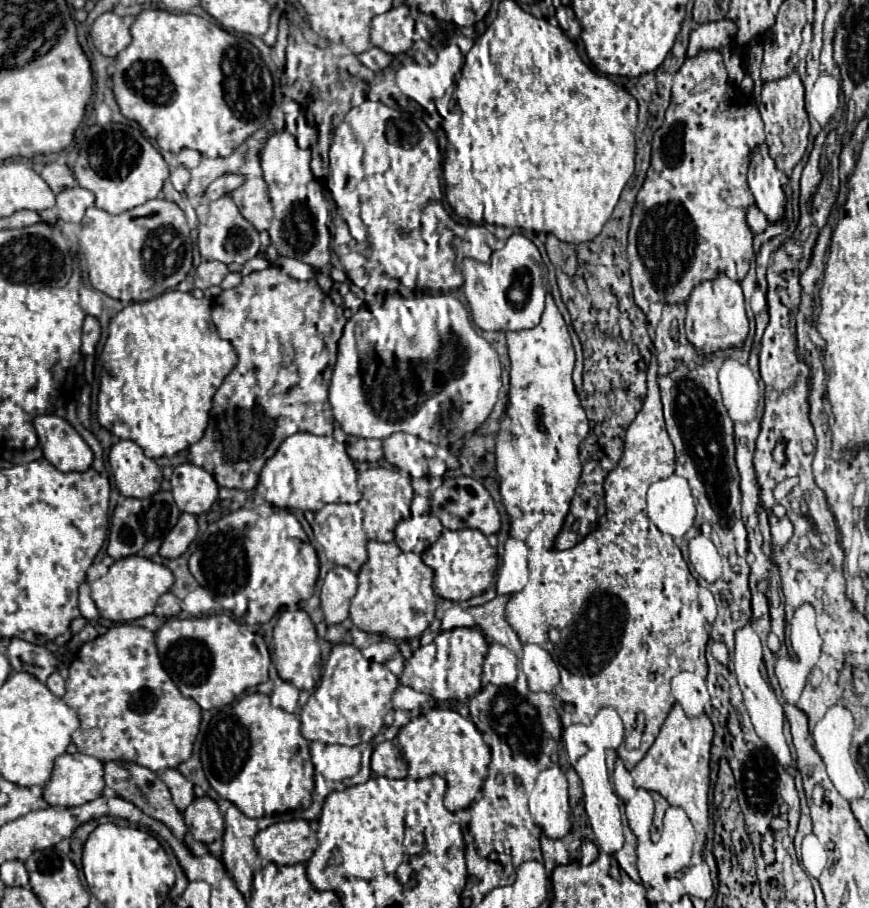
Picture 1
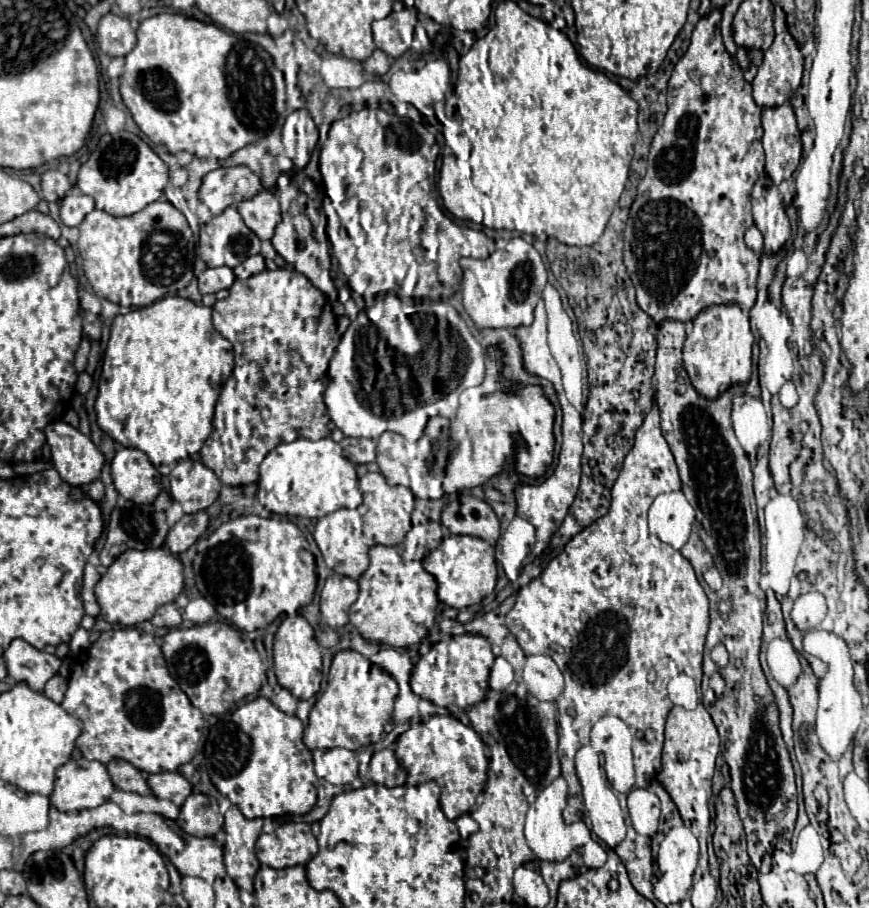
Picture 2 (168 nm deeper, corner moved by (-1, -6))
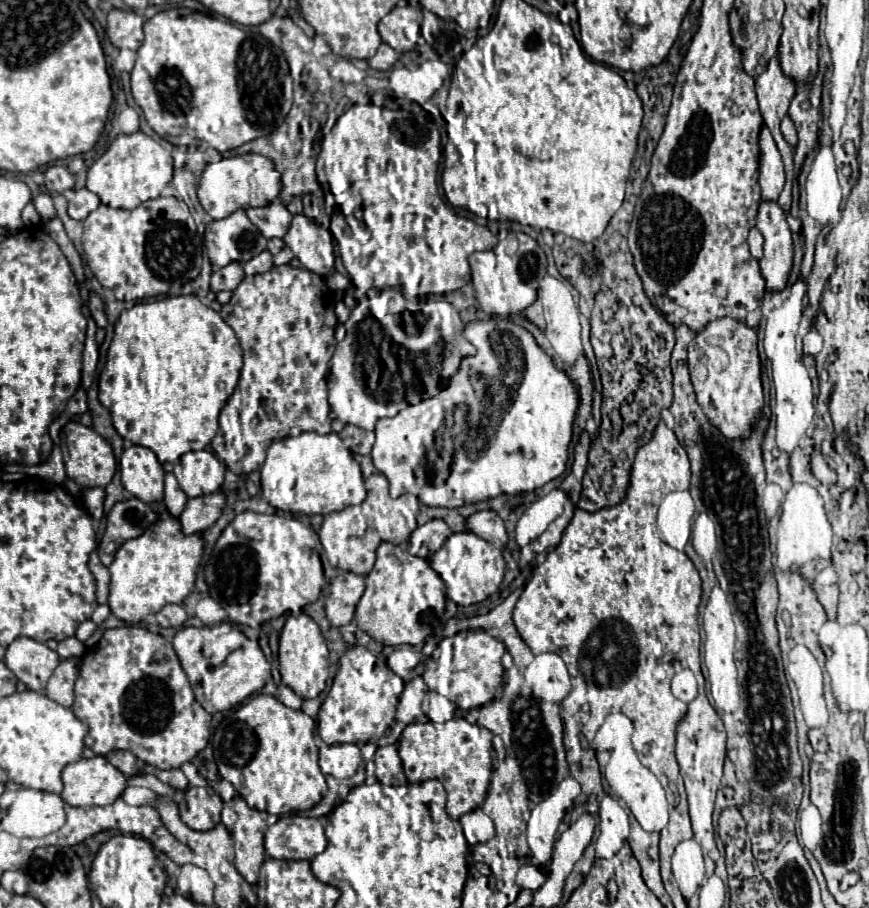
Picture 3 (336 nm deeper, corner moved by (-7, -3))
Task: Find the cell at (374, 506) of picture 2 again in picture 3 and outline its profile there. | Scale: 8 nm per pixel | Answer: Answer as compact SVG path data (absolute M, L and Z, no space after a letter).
M372 474L370 478L364 479L364 488L366 498L360 504L352 504L340 512L328 514L318 532L330 564L360 576L366 576L366 572L372 570L376 550L382 542L404 544L416 528L416 512L410 506L410 494L390 498L388 480L384 474Z

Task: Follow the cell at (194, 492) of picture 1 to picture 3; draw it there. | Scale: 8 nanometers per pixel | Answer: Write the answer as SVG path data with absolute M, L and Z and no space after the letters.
M208 450L186 452L174 464L174 476L188 498L220 492L224 484L224 474L226 466L216 458L214 452Z

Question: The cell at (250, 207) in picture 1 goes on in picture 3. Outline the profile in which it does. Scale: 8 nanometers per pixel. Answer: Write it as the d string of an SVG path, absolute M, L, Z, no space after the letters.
M274 200L264 208L248 208L246 214L266 238L282 238L288 232L292 220L292 214L282 204L282 200Z

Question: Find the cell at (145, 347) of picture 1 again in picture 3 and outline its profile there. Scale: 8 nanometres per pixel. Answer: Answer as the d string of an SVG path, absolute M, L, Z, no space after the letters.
M170 296L170 298L154 300L154 302L140 302L134 308L124 310L120 314L120 318L116 322L112 344L108 348L106 366L104 366L104 372L100 374L100 380L98 380L98 388L100 388L98 398L100 398L102 404L112 404L110 406L112 424L114 424L114 428L118 430L118 434L122 438L130 440L132 444L146 446L146 448L154 450L160 462L176 462L184 452L204 450L210 444L210 440L214 438L214 434L218 430L220 408L232 396L232 392L234 392L234 388L238 384L238 378L240 378L240 370L242 370L242 348L240 348L240 342L238 342L234 330L222 320L222 316L218 312L214 312L210 306L202 304L198 300L198 296Z

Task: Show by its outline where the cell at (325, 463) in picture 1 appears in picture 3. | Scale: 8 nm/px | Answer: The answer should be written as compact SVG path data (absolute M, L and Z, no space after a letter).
M302 432L296 438L272 442L260 474L262 496L270 506L276 510L308 516L322 514L323 522L326 514L338 512L352 504L360 504L366 498L360 464L354 460L352 452L344 446L336 432L324 436L316 432Z

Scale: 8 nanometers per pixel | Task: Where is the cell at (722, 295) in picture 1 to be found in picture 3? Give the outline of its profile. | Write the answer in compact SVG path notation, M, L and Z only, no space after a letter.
M728 316L708 322L688 344L688 368L698 404L726 438L746 438L750 426L760 418L764 394L756 346L758 338L754 328Z

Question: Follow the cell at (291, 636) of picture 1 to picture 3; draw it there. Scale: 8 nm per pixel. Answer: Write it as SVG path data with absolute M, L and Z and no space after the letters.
M298 614L290 616L280 632L280 650L278 650L278 660L280 660L280 674L282 682L290 686L298 696L302 698L316 698L328 678L328 646L324 642L324 636L318 628L318 624L308 616L308 614Z

